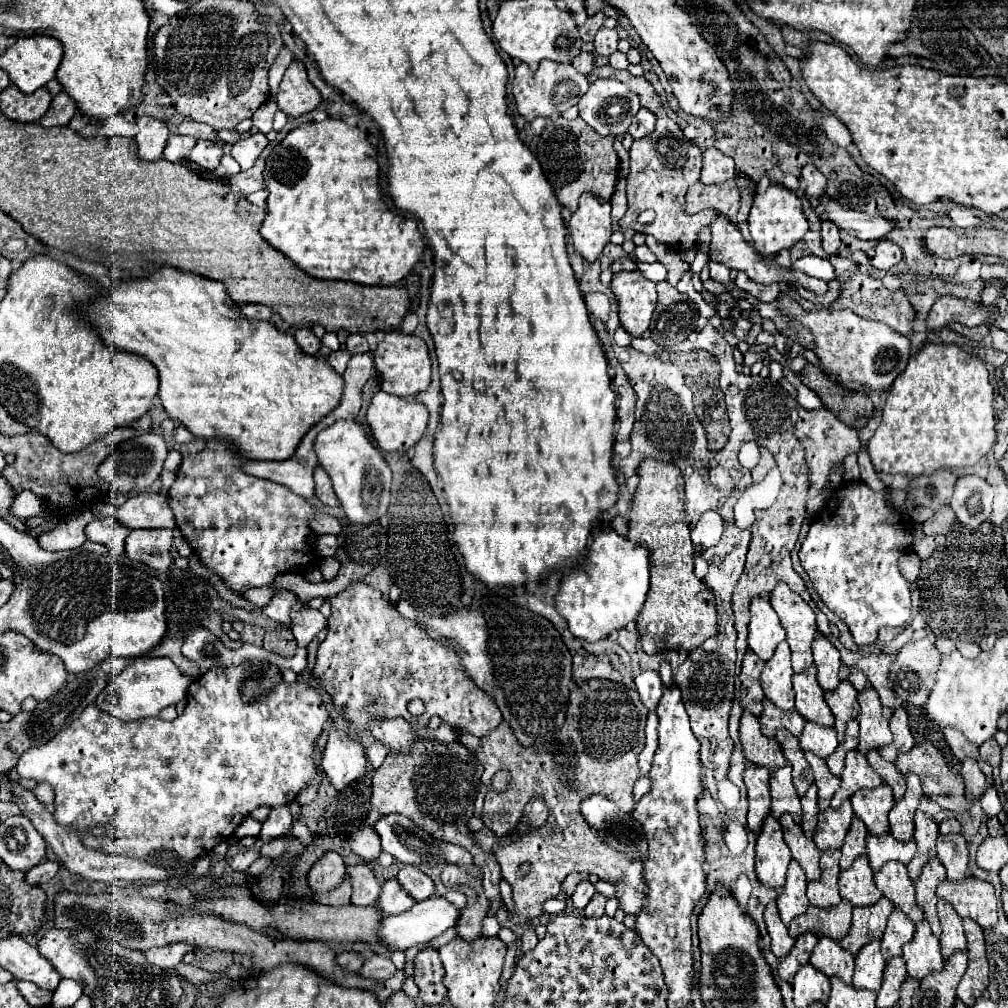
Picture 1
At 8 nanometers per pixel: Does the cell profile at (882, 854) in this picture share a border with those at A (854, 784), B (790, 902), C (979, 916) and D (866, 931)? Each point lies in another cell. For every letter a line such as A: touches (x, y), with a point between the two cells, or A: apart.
A: apart
B: apart
C: apart
D: apart

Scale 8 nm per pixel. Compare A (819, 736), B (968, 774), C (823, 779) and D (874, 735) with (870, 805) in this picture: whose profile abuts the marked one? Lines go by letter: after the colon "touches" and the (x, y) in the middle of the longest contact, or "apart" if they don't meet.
A: apart
B: apart
C: apart
D: apart

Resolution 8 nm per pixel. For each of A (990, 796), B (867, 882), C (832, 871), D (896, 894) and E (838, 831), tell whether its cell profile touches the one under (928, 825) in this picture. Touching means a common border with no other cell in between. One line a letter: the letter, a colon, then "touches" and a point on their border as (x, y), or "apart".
A: apart
B: apart
C: apart
D: touches (908, 874)
E: apart

